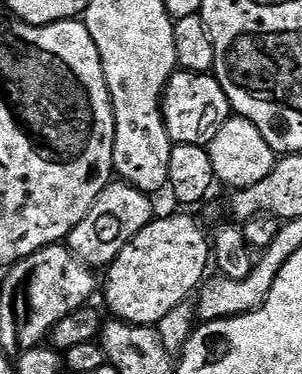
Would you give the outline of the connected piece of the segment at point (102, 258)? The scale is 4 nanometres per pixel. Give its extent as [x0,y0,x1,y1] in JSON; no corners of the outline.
[66,180,153,268]

